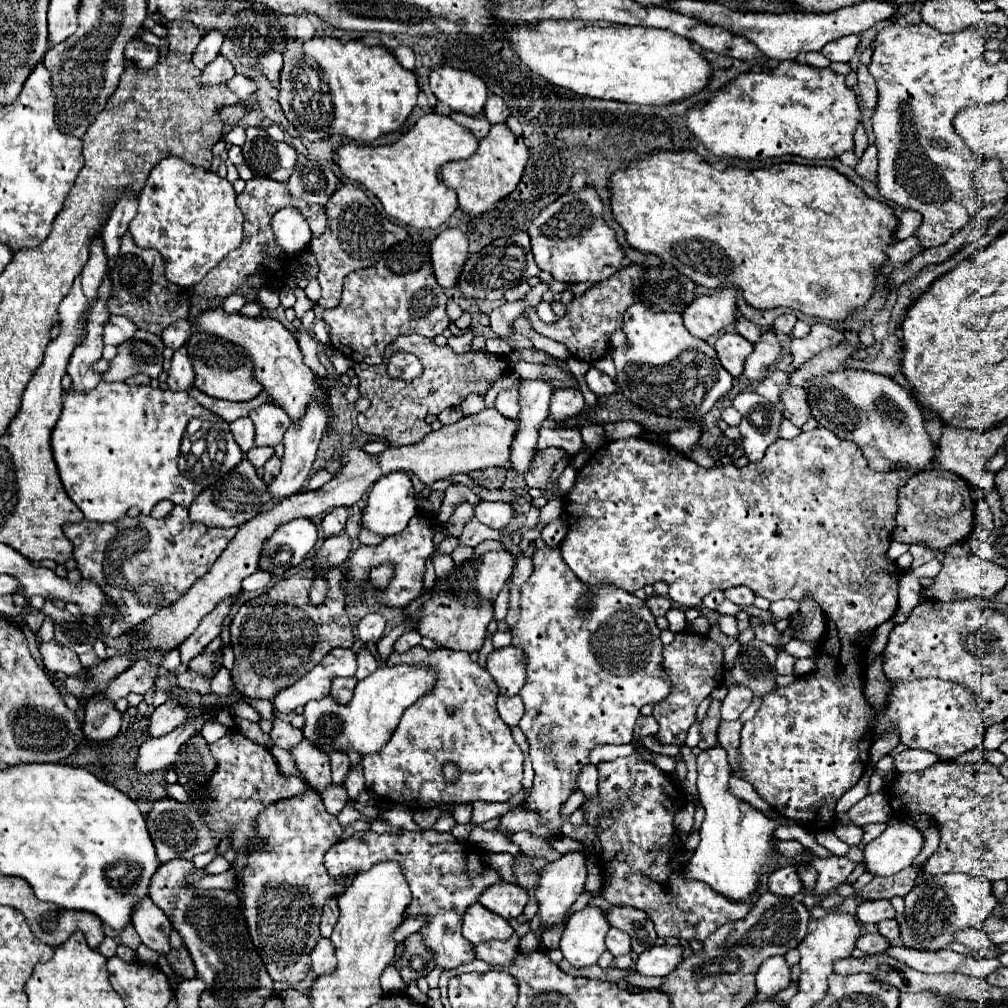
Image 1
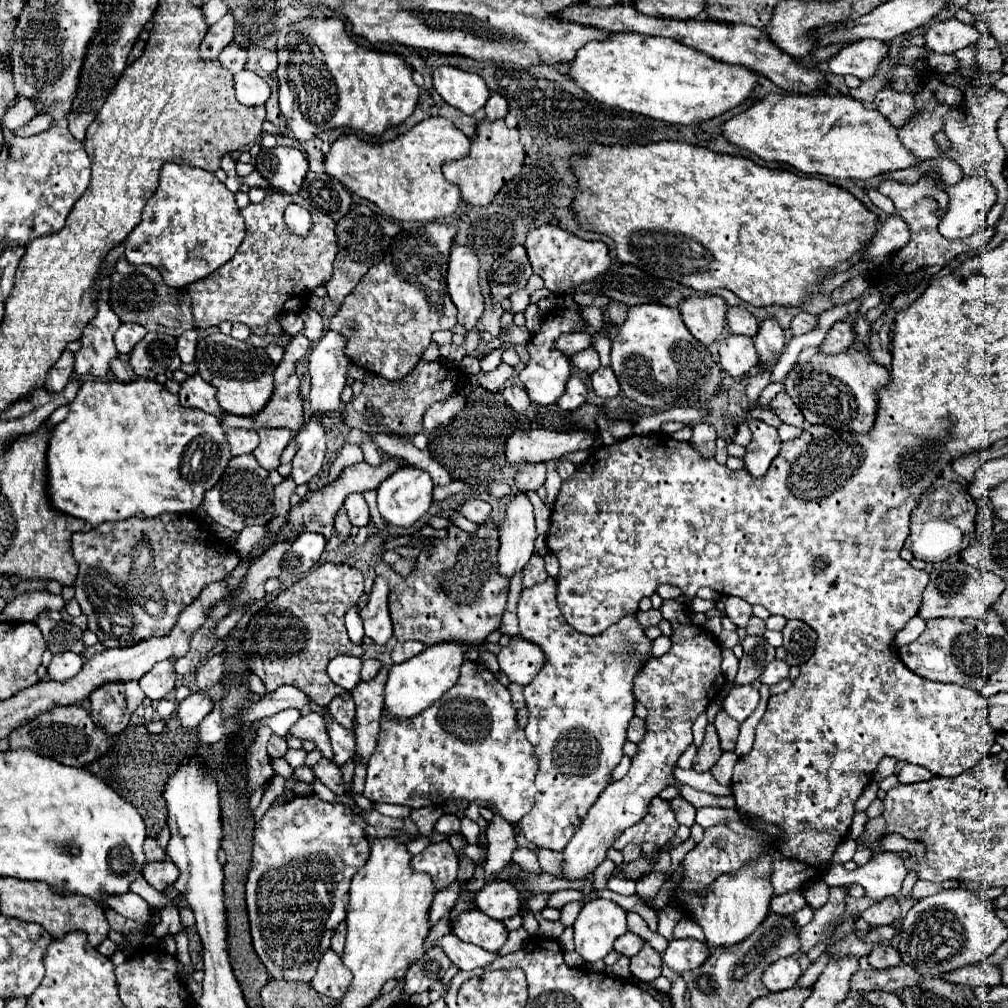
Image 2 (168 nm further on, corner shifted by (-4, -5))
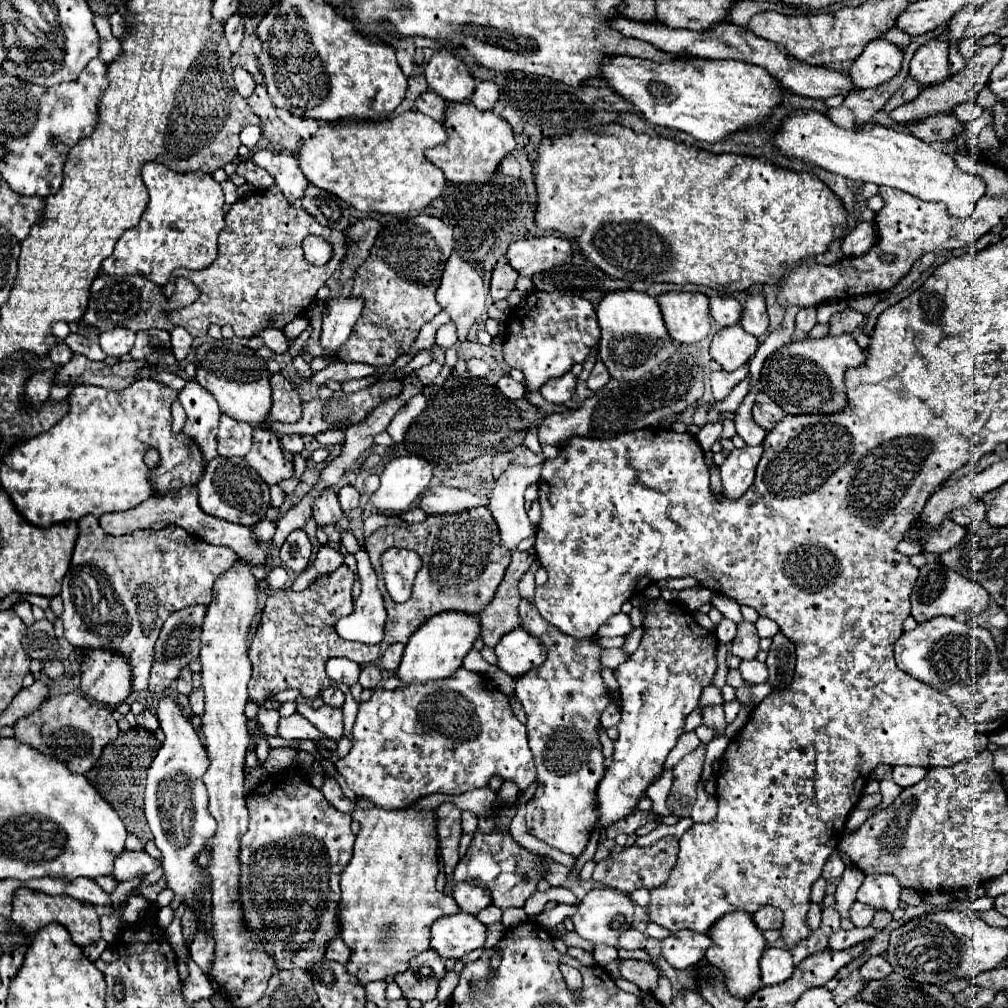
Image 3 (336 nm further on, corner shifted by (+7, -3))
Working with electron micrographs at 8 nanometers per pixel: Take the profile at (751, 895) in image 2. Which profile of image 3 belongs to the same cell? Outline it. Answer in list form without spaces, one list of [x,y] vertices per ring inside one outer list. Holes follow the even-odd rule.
[[[732,910],[732,914],[724,914],[724,918],[720,918],[720,922],[716,922],[716,926],[708,930],[708,934],[712,938],[712,946],[706,950],[706,960],[724,970],[730,994],[748,1000],[760,988],[758,960],[766,948],[762,930],[756,930],[752,914],[744,914],[744,910]]]

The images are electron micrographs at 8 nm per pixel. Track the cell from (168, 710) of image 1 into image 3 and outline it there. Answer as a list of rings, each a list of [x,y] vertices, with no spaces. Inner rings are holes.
[[[194,690],[190,696],[190,710],[192,714],[202,714],[204,712],[204,692],[202,690]]]

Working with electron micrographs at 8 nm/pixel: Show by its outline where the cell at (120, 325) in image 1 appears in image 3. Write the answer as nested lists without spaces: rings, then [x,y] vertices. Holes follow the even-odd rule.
[[[114,328],[108,332],[100,334],[100,346],[104,350],[106,356],[124,356],[130,352],[130,348],[134,346],[134,338],[132,338],[132,330],[128,328]]]

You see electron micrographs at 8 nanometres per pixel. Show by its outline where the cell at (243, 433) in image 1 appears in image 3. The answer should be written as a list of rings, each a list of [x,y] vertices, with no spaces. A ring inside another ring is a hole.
[[[222,414],[218,432],[218,454],[220,456],[246,456],[252,446],[254,428],[246,422],[228,418]]]

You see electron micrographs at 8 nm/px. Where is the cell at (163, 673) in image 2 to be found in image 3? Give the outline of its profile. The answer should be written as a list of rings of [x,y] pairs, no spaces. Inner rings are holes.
[[[190,606],[186,610],[174,612],[162,626],[162,632],[156,640],[156,660],[152,662],[148,692],[150,694],[164,694],[174,680],[178,678],[180,668],[190,666],[192,672],[200,672],[200,626],[206,614],[206,606]]]

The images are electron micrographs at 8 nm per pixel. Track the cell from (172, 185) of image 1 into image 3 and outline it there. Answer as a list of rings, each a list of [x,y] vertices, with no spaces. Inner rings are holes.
[[[148,162],[142,168],[142,180],[148,188],[150,202],[140,218],[140,224],[136,228],[124,230],[124,234],[118,238],[114,254],[102,262],[102,272],[110,276],[124,276],[124,274],[142,274],[148,280],[152,280],[158,286],[164,286],[176,268],[188,268],[188,270],[202,270],[210,266],[218,258],[218,234],[224,230],[224,192],[216,180],[212,180],[210,174],[204,172],[174,172],[166,168],[164,164]]]

